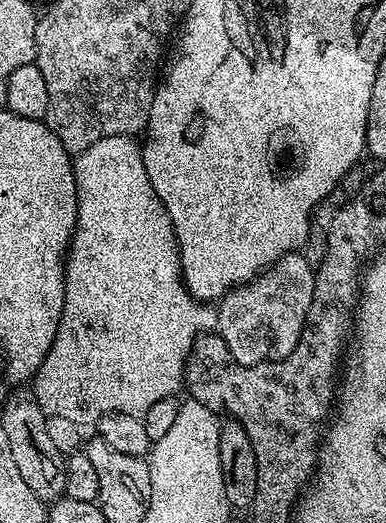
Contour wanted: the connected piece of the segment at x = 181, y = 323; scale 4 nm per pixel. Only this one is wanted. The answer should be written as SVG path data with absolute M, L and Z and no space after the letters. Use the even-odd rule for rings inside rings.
M106 136L90 144L90 148L86 148L74 158L76 229L72 231L72 241L68 243L68 253L64 259L62 316L58 332L54 336L54 344L30 383L32 395L36 397L36 402L47 417L66 417L79 424L95 424L103 414L144 415L147 410L154 408L154 404L158 404L158 400L166 400L181 393L184 365L188 362L188 354L192 351L193 344L201 334L209 333L216 325L216 310L211 305L197 302L184 286L184 278L180 274L180 249L176 243L176 233L162 200L156 198L154 188L150 184L150 176L146 176L144 152L141 143L136 141L132 136Z

